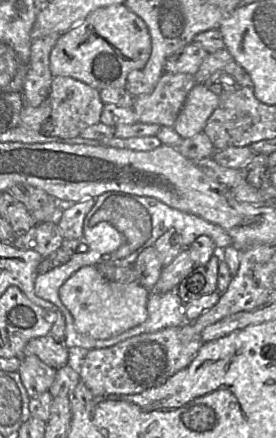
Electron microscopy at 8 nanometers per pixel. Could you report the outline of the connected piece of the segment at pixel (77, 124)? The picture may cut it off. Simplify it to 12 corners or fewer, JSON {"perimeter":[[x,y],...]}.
{"perimeter":[[53,76],[42,135],[76,138],[100,123],[99,90]]}

